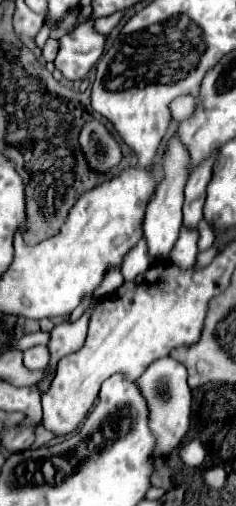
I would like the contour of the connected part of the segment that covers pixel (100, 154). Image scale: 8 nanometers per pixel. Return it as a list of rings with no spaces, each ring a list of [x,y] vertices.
[[[87,121],[79,133],[79,145],[83,149],[87,167],[99,175],[111,173],[121,161],[121,143],[111,135],[111,131],[99,121]]]

